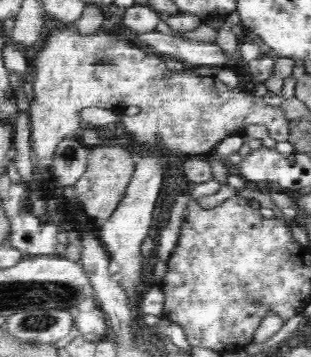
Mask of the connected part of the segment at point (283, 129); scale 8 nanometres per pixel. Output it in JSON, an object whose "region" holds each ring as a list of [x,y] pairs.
{"region":[[[68,20],[58,25],[48,25],[44,37],[41,37],[36,49],[27,57],[31,68],[35,71],[32,79],[34,100],[30,102],[28,110],[33,133],[32,149],[40,158],[35,171],[38,175],[43,175],[43,178],[50,178],[46,163],[57,144],[62,139],[77,136],[80,132],[79,123],[82,121],[78,111],[86,106],[118,112],[129,105],[137,105],[140,107],[138,114],[129,116],[123,113],[121,117],[126,132],[132,134],[137,143],[156,145],[161,142],[167,149],[191,155],[212,151],[216,144],[241,133],[248,125],[266,125],[269,136],[276,142],[285,142],[289,139],[289,122],[284,119],[281,106],[268,105],[263,98],[242,92],[238,87],[232,89],[217,76],[200,75],[192,70],[191,66],[185,67],[182,71],[172,71],[165,66],[163,56],[145,53],[135,41],[112,31],[107,25],[108,21],[88,35],[84,35],[76,23],[77,20]]]}

